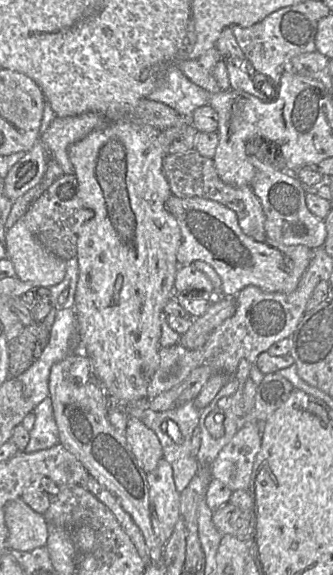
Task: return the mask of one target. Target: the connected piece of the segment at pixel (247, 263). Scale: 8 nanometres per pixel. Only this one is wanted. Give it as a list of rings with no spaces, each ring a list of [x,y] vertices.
[[[173,194],[169,197],[169,199],[166,202],[167,209],[173,214],[173,216],[176,218],[178,225],[180,227],[181,231],[181,241],[180,245],[177,251],[177,262],[180,266],[189,265],[192,264],[194,261],[204,261],[210,266],[214,268],[214,270],[217,272],[217,274],[220,276],[221,279],[221,292],[220,294],[223,295],[236,295],[238,292],[243,290],[244,288],[248,286],[256,286],[260,288],[263,291],[266,292],[283,292],[283,293],[290,293],[294,291],[308,268],[311,259],[312,259],[312,249],[304,246],[304,245],[284,245],[275,241],[271,241],[266,238],[265,241],[259,242],[256,241],[253,237],[247,235],[242,230],[238,217],[235,211],[231,210],[230,208],[226,207],[225,205],[218,203],[213,200],[201,198],[201,197],[189,197],[189,198],[179,198],[174,196]]]

